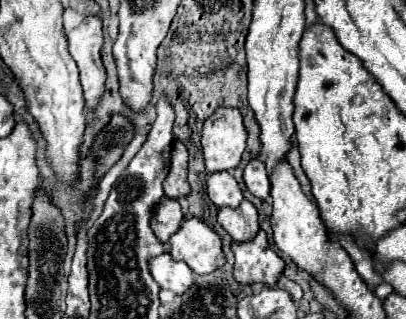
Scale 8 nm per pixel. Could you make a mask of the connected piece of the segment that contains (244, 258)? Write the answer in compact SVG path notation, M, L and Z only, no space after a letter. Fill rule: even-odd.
M260 229L258 235L246 243L232 243L232 251L236 257L234 263L234 279L240 283L266 283L270 287L276 285L278 277L284 271L284 261L268 247L268 237Z

